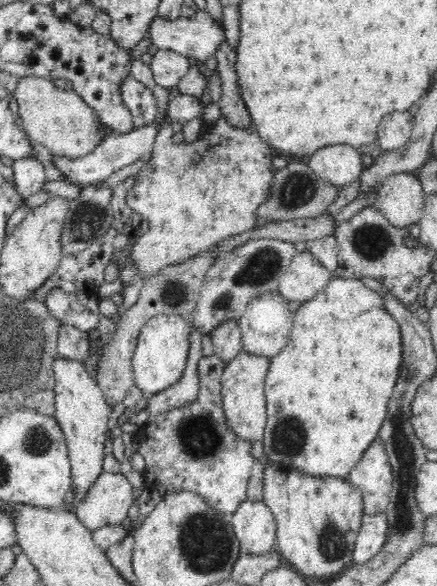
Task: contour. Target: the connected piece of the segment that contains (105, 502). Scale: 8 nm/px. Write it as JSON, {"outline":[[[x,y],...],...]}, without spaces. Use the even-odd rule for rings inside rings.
{"outline":[[[102,472],[82,502],[74,503],[70,508],[91,531],[106,525],[118,525],[128,516],[132,516],[136,500],[132,493],[134,487],[122,473]]]}

